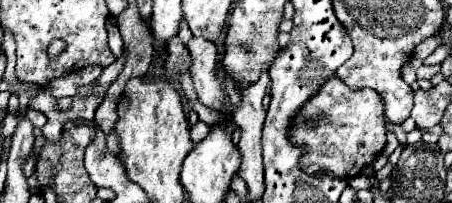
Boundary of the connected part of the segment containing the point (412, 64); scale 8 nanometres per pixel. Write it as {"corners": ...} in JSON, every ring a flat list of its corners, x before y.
{"corners":[[409,58,405,64,403,64,403,68,401,68,401,74,403,74,403,80,407,82,407,84,413,84,415,80,417,80,417,68,423,64,423,60,419,60,419,58]]}

